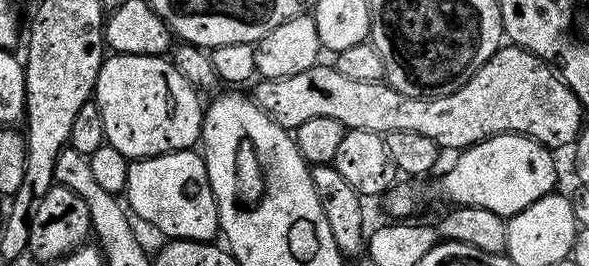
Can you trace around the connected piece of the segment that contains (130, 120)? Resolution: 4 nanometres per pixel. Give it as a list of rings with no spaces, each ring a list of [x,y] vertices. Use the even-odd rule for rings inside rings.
[[[111,54],[103,61],[100,66],[100,73],[97,74],[97,80],[94,88],[93,99],[95,105],[101,110],[101,118],[105,121],[105,134],[107,135],[107,143],[111,144],[117,150],[121,150],[121,154],[125,154],[131,160],[146,160],[148,156],[160,156],[166,152],[182,152],[191,150],[200,143],[203,134],[203,113],[204,105],[199,105],[201,99],[197,89],[182,76],[170,59],[164,58],[162,55],[146,55],[146,56],[129,56],[124,54]]]

